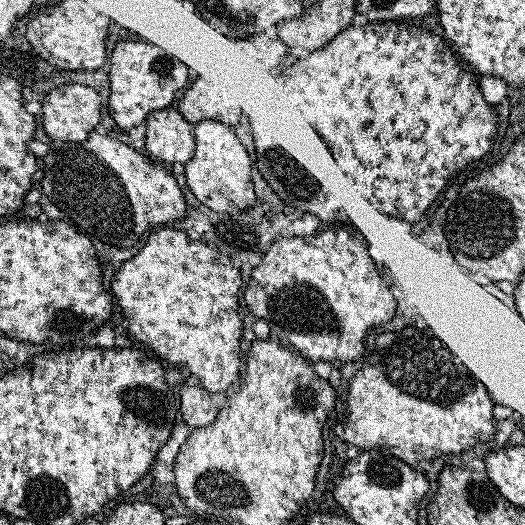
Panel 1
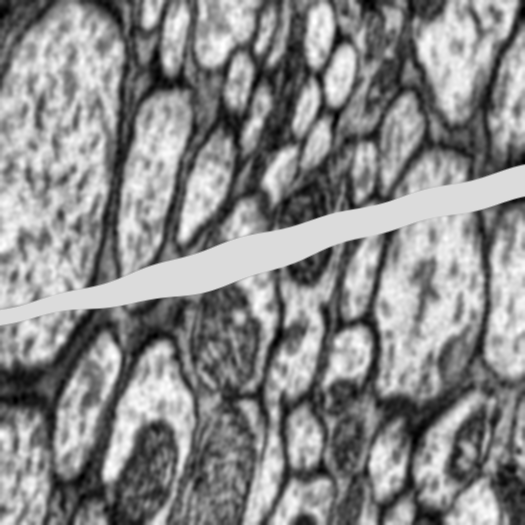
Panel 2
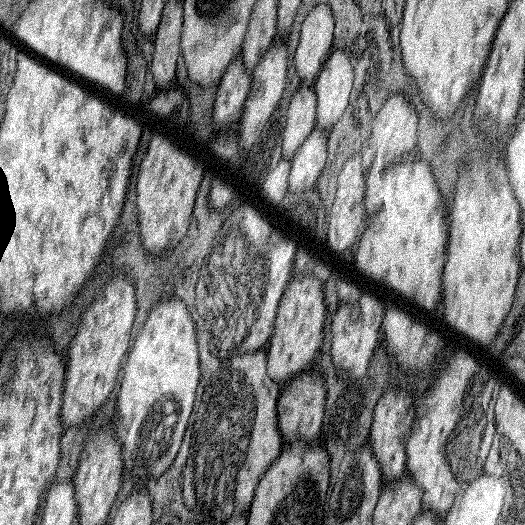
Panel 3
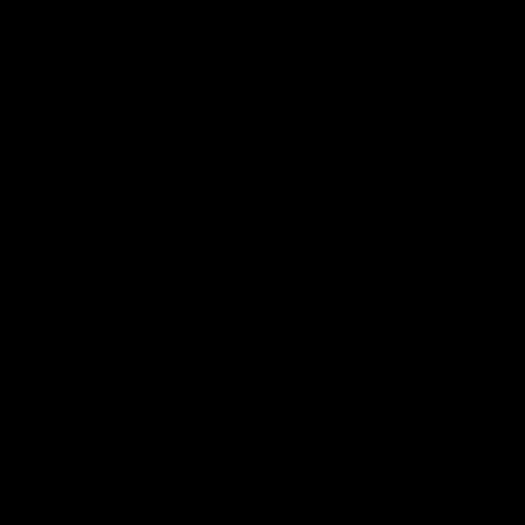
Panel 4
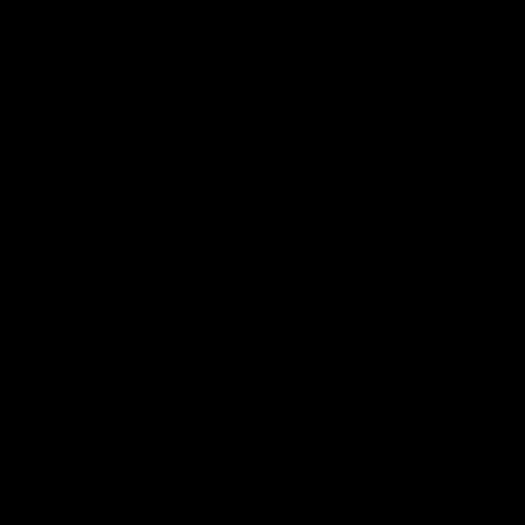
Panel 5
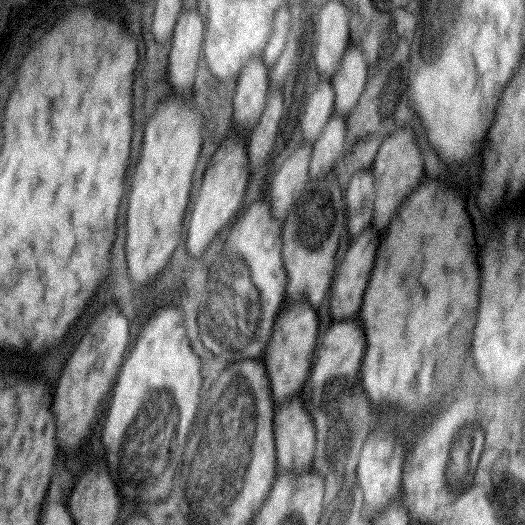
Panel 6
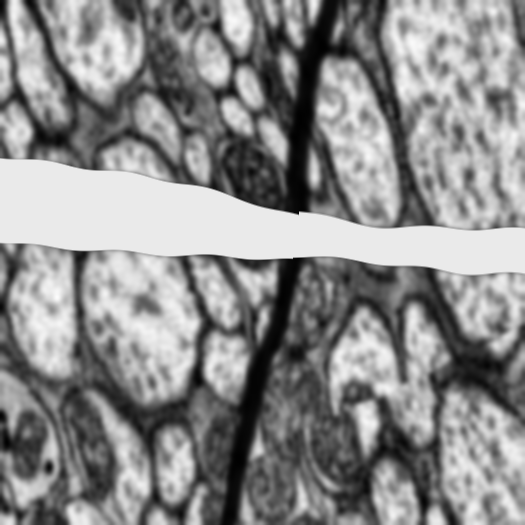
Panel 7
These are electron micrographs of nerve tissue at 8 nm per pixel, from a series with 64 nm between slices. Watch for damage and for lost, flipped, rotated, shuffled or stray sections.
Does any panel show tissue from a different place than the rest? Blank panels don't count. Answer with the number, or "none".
1

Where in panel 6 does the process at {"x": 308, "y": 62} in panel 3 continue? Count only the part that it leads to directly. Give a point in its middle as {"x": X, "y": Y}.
{"x": 333, "y": 43}

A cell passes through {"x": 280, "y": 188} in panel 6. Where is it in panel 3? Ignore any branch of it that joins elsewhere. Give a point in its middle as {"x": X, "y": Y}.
{"x": 275, "y": 188}

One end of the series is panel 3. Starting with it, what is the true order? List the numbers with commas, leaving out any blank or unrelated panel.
3, 7, 2, 6

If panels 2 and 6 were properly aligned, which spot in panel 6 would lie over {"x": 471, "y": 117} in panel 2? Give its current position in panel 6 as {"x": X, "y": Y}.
{"x": 468, "y": 152}

